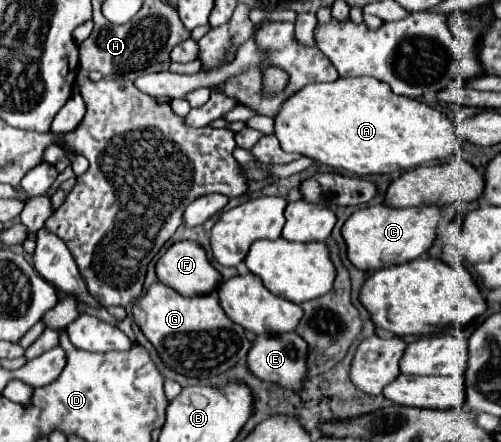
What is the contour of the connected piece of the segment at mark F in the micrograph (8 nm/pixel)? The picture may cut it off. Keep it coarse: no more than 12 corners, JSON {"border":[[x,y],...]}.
{"border":[[177,241],[157,279],[179,295],[215,291],[219,271],[201,245]]}

